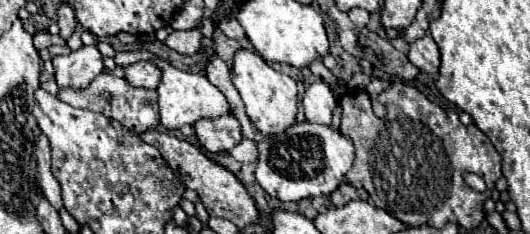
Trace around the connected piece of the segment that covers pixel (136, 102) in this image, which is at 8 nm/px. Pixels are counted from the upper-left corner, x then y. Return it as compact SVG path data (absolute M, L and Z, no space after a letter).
M101 73L97 75L83 91L75 91L71 87L59 89L59 99L73 105L73 107L83 107L83 109L91 109L97 113L103 113L119 123L123 123L129 131L133 133L143 133L149 129L157 129L159 125L159 105L157 105L157 91L149 91L149 89L135 89L131 87L125 79L119 79L115 75L107 75Z

